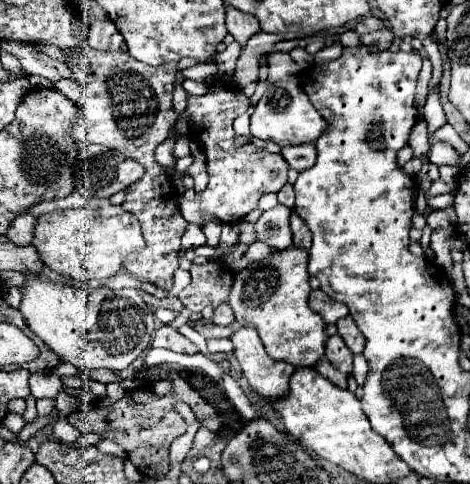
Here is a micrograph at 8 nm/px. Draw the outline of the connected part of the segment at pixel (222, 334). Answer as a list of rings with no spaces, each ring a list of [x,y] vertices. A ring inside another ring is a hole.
[[[204,318],[194,322],[194,330],[198,330],[206,340],[208,338],[228,338],[230,332],[236,330],[236,326],[238,326],[236,322],[230,324],[230,326],[218,326],[218,324],[214,324],[210,320],[204,320]]]

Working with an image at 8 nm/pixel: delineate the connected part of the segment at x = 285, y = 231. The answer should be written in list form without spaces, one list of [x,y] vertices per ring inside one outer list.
[[[278,204],[272,210],[262,212],[256,226],[256,240],[268,244],[272,250],[284,250],[292,246],[290,232],[290,208]]]

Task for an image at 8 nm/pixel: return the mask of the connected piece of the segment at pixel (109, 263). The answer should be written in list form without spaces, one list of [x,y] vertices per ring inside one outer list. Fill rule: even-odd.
[[[90,198],[82,208],[42,214],[36,224],[32,246],[50,270],[90,286],[100,286],[106,278],[112,278],[122,270],[122,260],[128,254],[144,250],[144,238],[140,222],[132,212],[110,204],[108,198]]]

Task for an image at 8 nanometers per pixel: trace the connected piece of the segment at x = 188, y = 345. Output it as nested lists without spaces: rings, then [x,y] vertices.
[[[168,324],[154,332],[152,346],[166,348],[166,350],[172,350],[172,352],[184,352],[184,354],[196,354],[198,352],[198,348],[186,336],[182,336],[176,328],[172,328]]]

